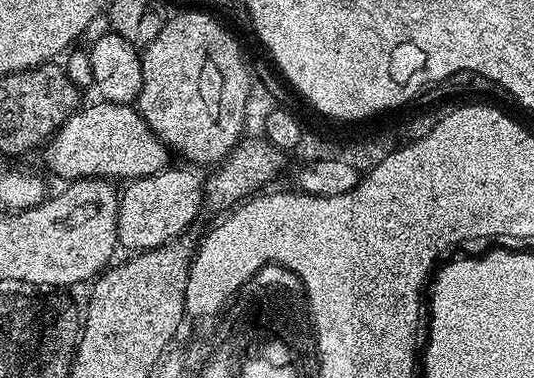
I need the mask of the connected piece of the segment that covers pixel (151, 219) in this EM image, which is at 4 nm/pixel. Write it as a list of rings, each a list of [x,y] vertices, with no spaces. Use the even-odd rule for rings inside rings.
[[[170,167],[155,175],[139,177],[120,190],[117,203],[117,243],[125,251],[144,251],[166,245],[168,241],[176,241],[182,233],[188,230],[192,221],[198,220],[203,213],[203,181],[196,177],[194,170],[189,167],[176,169]]]

